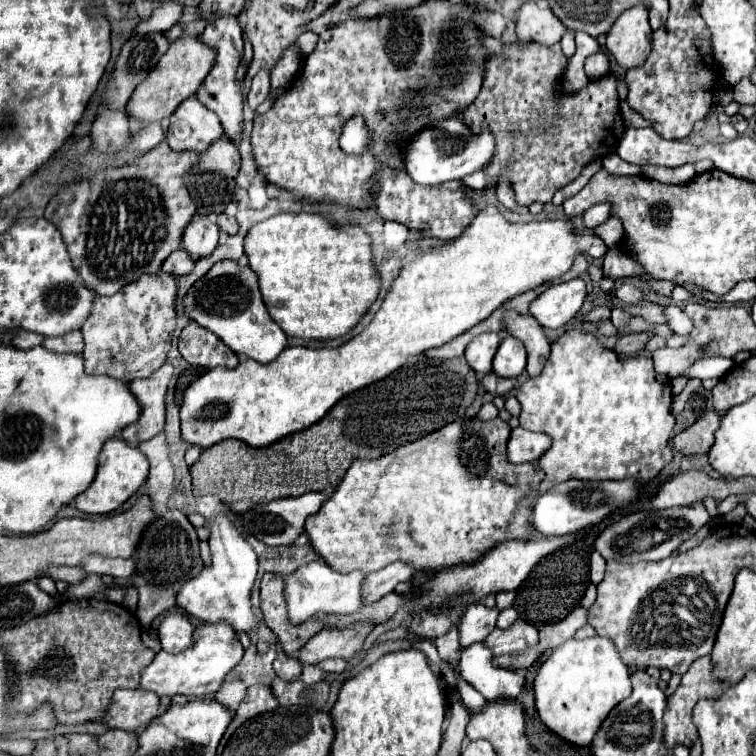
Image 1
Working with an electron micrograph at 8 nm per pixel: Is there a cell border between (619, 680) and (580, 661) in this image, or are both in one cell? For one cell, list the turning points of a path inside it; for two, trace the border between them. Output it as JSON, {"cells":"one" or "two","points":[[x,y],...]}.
{"cells":"one","points":[[618,681]]}

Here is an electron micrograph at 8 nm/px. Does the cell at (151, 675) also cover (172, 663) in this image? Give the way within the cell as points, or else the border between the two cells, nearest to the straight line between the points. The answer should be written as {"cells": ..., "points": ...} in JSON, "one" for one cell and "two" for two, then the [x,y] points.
{"cells":"one","points":[[159,665]]}

